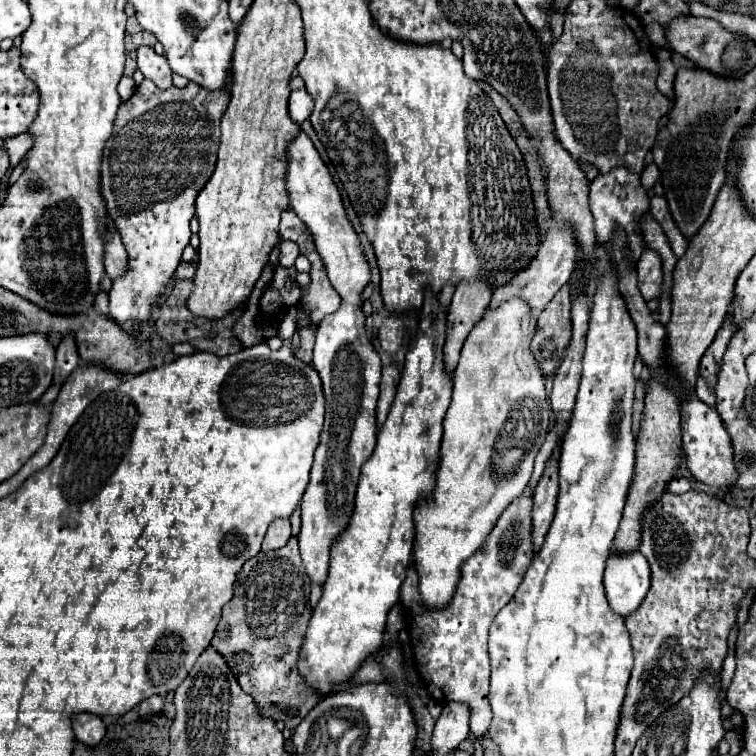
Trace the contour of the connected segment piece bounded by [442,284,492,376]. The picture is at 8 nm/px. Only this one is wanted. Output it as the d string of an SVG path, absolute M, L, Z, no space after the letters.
M458 284L446 318L446 344L442 348L446 374L452 376L460 358L460 350L476 322L488 308L492 290L482 284Z

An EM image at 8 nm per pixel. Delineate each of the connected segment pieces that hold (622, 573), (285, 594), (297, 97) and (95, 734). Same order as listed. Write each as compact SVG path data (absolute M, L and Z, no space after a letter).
M612 552L604 572L604 588L610 608L622 618L636 612L650 592L650 578L650 566L640 552L632 552L626 558L614 556Z
M292 538L282 550L278 552L260 552L258 556L250 558L236 576L234 596L224 606L220 624L210 646L220 652L234 672L238 684L246 694L250 694L256 704L274 720L282 720L286 728L294 730L302 718L320 702L322 694L316 688L308 686L298 672L298 660L302 650L302 640L308 628L308 620L312 616L312 608L308 602L310 596L310 580L302 568L302 560L298 554L298 540Z
M302 88L302 90L294 90L290 94L290 100L288 100L288 112L290 112L290 118L298 124L302 124L306 118L310 118L312 114L312 108L314 108L314 100L312 96Z
M82 712L82 714L72 716L72 730L76 734L76 740L80 740L88 746L96 746L104 736L106 726L102 724L98 714Z

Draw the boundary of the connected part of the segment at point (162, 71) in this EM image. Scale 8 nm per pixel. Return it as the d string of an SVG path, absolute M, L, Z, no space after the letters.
M140 46L136 62L144 78L152 80L160 90L166 90L172 86L172 70L168 66L168 60L166 56L156 54L152 46Z

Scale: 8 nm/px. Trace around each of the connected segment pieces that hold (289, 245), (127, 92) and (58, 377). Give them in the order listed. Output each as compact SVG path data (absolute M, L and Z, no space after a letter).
M282 240L282 244L280 244L280 264L290 268L298 256L300 256L298 244L294 244L292 240Z
M124 76L124 78L120 80L120 86L118 86L120 98L122 98L122 100L128 100L128 98L134 94L134 88L136 88L134 80L132 80L132 78L128 78L128 76Z
M66 336L66 340L62 340L60 346L56 348L56 370L54 370L52 384L64 384L64 380L72 374L78 362L80 362L80 356L78 356L78 350L74 348L74 340Z

